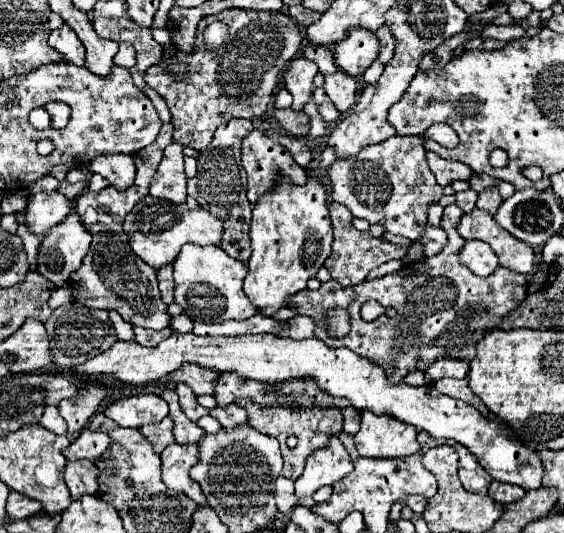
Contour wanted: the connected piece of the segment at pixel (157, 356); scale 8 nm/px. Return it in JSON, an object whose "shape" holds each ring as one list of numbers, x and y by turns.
{"shape":[[173,331,157,347,143,347,135,341,115,341,107,351,85,361,83,365,77,365,73,371,79,375,87,375,87,379,101,379,103,375,113,377,121,383,137,385,167,377,183,363,197,363,209,369,237,373,241,377,257,379,269,385,311,377,319,389,323,389,333,397,345,397,359,411,391,415,397,421,409,423,419,431,429,433,431,437,455,439,457,443,463,443,479,459,481,467,497,481,521,485,525,491,539,489,541,485,543,465,539,461,539,455,533,449,521,445,507,423,497,423,493,419,481,417,481,413,475,407,435,391,433,385,413,387,403,381,391,383,389,377,383,373,381,365,353,353,347,347,333,349,315,337,301,341,279,337,273,333,239,335,239,337,231,335,199,337,195,333]]}

